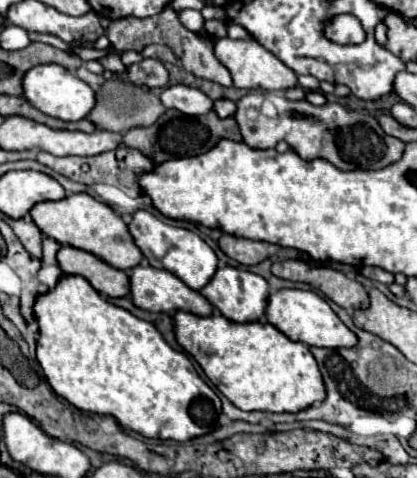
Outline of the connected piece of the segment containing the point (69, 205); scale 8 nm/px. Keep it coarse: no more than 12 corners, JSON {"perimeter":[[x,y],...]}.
{"perimeter":[[87,193],[37,203],[43,235],[115,269],[143,259],[123,219]]}

